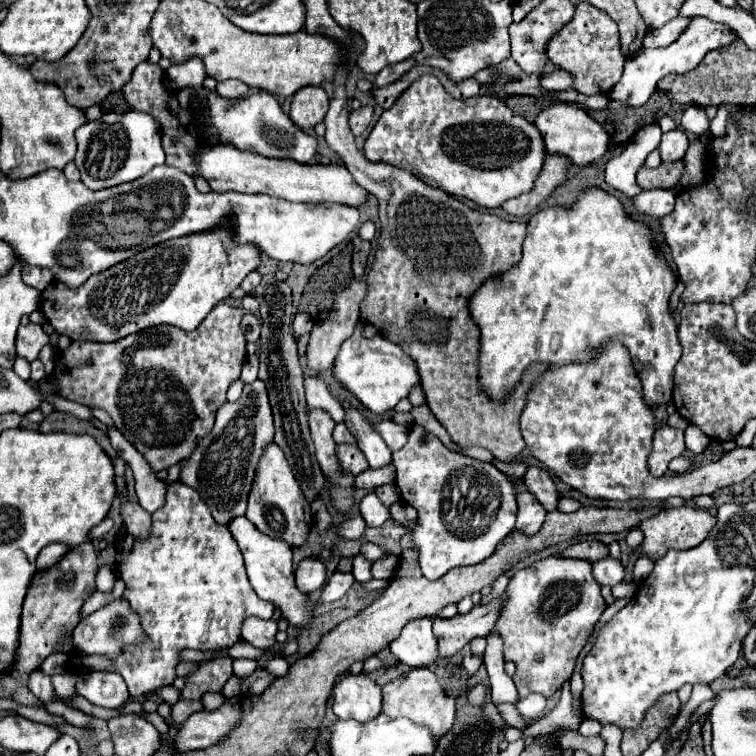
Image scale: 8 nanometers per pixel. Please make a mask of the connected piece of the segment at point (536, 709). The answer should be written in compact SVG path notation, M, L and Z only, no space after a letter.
M529 694L527 698L519 700L515 706L521 712L521 716L525 716L529 720L535 720L543 714L543 696L541 694Z

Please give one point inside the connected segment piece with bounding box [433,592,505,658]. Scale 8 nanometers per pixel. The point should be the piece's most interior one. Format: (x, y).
(453, 634)

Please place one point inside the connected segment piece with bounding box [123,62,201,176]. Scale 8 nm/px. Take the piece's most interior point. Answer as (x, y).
(145, 93)

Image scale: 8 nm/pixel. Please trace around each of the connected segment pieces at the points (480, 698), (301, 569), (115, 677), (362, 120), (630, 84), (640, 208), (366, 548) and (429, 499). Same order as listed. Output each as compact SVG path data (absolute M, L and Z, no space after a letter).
M475 686L475 688L469 688L467 690L467 700L473 704L473 706L483 706L485 700L487 700L487 690L485 686Z
M303 558L295 570L297 588L305 594L315 594L325 582L325 566L317 558Z
M89 672L77 680L77 694L103 708L121 708L129 702L127 684L119 674Z
M361 106L359 110L353 110L349 116L349 128L353 136L361 136L365 132L365 128L369 126L373 118L373 108L371 106Z
M697 16L673 44L669 44L665 48L655 48L655 50L643 48L641 52L635 52L633 56L629 56L625 62L625 72L623 72L621 80L617 82L617 86L613 86L613 90L609 92L609 98L617 100L617 102L625 102L629 106L641 106L655 92L659 78L663 78L665 74L671 74L671 72L673 74L691 72L693 68L697 68L697 64L705 58L707 52L725 48L725 46L733 44L737 38L739 38L739 34L731 26Z
M643 190L633 198L635 210L651 218L663 218L673 210L673 204L675 204L673 190Z
M365 542L365 544L361 546L361 554L363 554L369 562L375 562L375 560L381 560L381 556L389 556L391 552L383 550L383 548L381 548L381 546L377 546L377 544Z
M419 426L409 430L409 442L393 454L393 464L397 468L397 486L401 490L401 498L419 514L419 526L411 534L415 548L421 554L419 562L427 580L439 580L445 576L445 572L457 566L473 566L483 562L495 552L497 544L509 532L513 532L517 516L517 492L511 480L493 464L447 450L437 436L427 438L427 432Z

